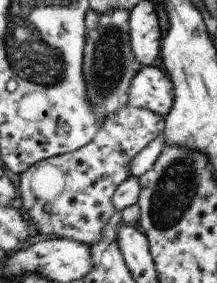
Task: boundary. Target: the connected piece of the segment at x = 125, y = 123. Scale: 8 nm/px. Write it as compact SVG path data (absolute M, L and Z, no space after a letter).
M131 106L117 109L115 113L107 115L103 129L86 147L56 156L39 164L33 165L18 177L17 185L22 203L29 215L32 226L37 232L53 235L56 238L73 239L85 245L93 246L93 243L101 241L103 227L111 221L111 217L119 211L113 205L113 197L117 189L131 176L131 161L143 151L143 147L162 134L164 128L164 118L156 115L147 109L135 108Z

